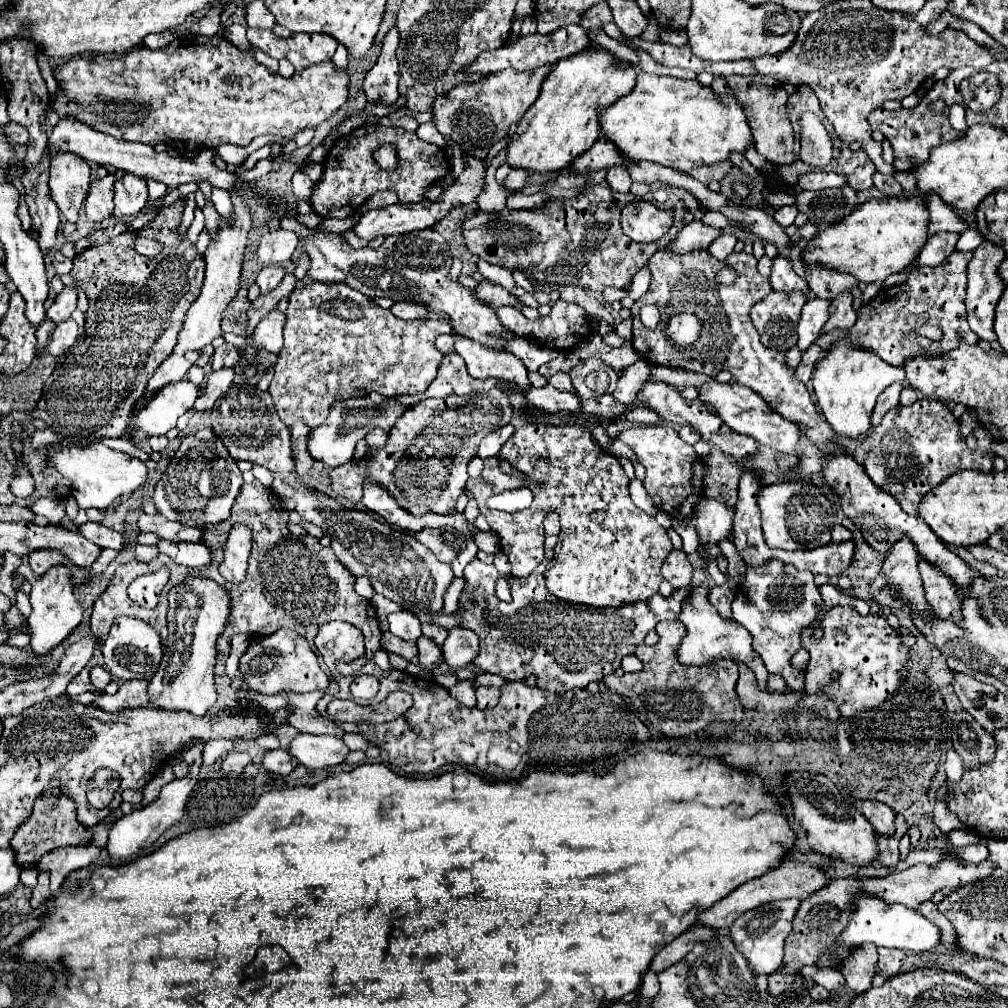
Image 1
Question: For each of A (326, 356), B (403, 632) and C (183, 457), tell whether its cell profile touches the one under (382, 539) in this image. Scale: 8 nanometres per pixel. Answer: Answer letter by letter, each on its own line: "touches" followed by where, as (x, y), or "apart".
A: touches (277, 410)
B: touches (410, 611)
C: touches (223, 444)

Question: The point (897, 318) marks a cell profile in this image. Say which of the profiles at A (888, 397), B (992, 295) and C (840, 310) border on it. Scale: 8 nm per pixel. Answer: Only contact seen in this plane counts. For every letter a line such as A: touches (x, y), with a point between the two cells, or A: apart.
A: apart
B: touches (964, 299)
C: touches (841, 328)

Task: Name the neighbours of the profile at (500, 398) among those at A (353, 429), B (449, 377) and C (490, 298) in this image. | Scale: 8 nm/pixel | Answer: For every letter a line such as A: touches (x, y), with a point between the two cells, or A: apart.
A: touches (398, 419)
B: touches (463, 395)
C: apart

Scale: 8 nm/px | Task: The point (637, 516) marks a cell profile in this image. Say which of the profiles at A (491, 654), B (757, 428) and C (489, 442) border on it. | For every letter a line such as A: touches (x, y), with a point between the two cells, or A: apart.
A: touches (587, 604)
B: apart
C: touches (501, 446)

